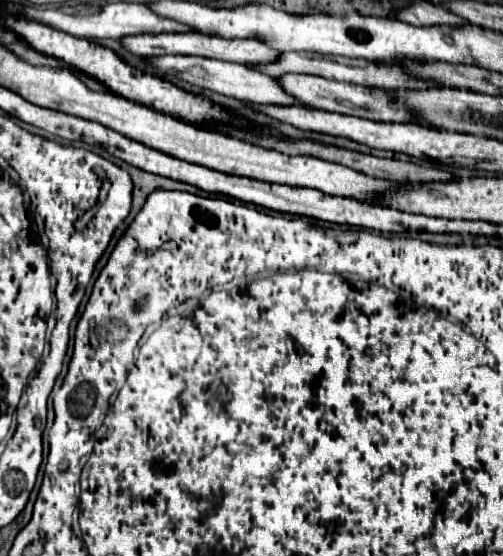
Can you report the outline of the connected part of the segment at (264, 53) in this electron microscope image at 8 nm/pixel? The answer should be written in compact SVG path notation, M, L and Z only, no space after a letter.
M187 32L187 34L135 34L135 38L121 38L119 40L123 48L127 48L131 54L137 56L159 56L159 54L195 54L195 56L207 56L237 64L261 64L271 62L279 56L277 50L271 50L255 40L225 40L217 36L205 36L199 32Z

